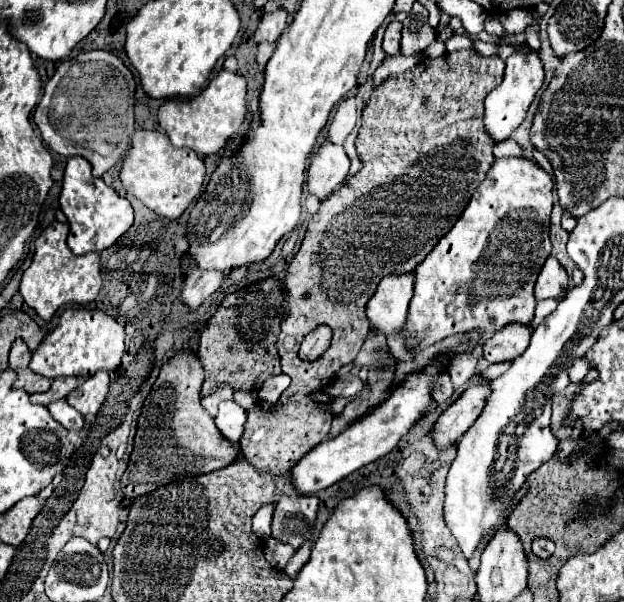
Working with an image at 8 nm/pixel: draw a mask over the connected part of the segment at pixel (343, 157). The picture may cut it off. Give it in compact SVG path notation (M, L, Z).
M325 141L311 157L311 165L307 169L307 193L323 201L347 179L347 173L349 157L345 149Z

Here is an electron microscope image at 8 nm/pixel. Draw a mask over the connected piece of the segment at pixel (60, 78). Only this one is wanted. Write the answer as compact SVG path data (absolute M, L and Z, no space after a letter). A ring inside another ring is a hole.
M87 51L79 53L77 57L57 67L55 75L43 87L39 105L35 107L33 121L37 123L41 139L45 141L47 147L51 147L55 153L63 157L75 157L75 155L85 157L93 167L93 175L101 177L129 149L129 141L135 131L133 103L135 103L135 79L131 71L123 65L123 61L109 51Z

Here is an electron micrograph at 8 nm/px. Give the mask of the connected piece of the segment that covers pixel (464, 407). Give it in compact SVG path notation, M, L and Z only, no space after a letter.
M477 379L449 409L443 411L431 429L435 447L447 447L451 443L457 443L457 439L461 439L463 433L467 431L467 427L471 427L471 423L479 417L487 401L487 395L489 383Z

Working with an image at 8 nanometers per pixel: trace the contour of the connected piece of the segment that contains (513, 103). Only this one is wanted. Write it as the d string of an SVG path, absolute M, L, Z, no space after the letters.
M515 51L507 59L505 65L507 67L505 67L503 81L485 99L485 119L483 119L483 123L485 123L487 135L491 135L493 143L501 143L501 141L511 137L511 133L519 127L519 123L523 123L529 105L533 103L537 91L543 85L543 65L541 65L537 51L531 51L529 55Z

